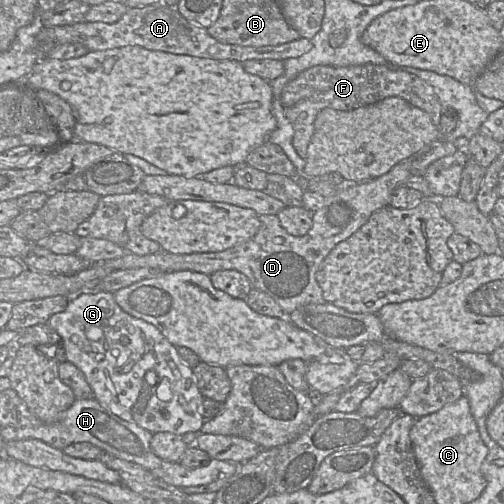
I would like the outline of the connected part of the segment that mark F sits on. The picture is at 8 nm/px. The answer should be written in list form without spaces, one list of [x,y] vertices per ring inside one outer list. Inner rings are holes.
[[[376,64],[348,67],[314,66],[302,71],[285,85],[281,93],[284,114],[294,129],[292,143],[295,151],[306,160],[308,145],[314,132],[314,121],[321,110],[331,108],[351,111],[388,97],[404,99],[412,106],[426,112],[433,124],[439,127],[443,108],[433,88],[413,74]]]

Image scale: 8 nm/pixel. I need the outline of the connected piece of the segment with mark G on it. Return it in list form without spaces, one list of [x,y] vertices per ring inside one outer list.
[[[98,292],[95,294],[82,293],[76,294],[69,298],[68,306],[65,311],[52,315],[48,321],[50,327],[57,332],[64,342],[66,360],[74,364],[80,369],[89,385],[91,386],[94,398],[105,408],[120,417],[121,419],[135,423],[141,428],[155,434],[160,432],[170,432],[179,436],[183,436],[187,432],[200,432],[203,423],[205,422],[201,407],[204,400],[198,386],[195,375],[192,369],[186,365],[178,354],[177,347],[171,344],[167,338],[155,327],[142,319],[135,318],[116,303],[112,292]]]

